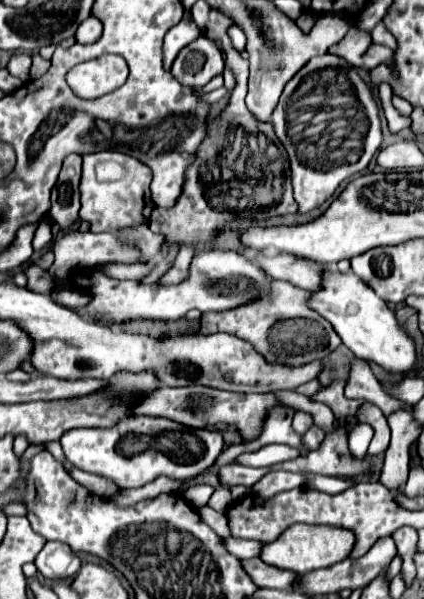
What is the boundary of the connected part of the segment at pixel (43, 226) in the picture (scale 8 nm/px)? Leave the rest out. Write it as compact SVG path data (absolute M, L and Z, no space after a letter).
M41 221L37 231L35 231L35 239L33 239L33 249L41 251L47 243L51 241L51 225L47 221Z

